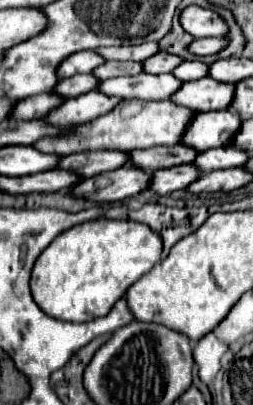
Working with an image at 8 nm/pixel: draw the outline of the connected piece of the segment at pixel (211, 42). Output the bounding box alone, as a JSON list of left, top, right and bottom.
[189,39,225,55]

